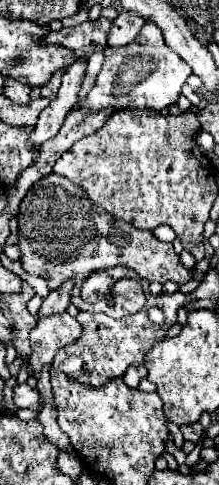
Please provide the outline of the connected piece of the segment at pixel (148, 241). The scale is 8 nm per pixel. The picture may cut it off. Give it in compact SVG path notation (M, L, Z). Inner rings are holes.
M48 174L38 180L20 202L18 212L18 246L20 246L20 262L28 274L40 276L48 282L50 290L56 290L68 278L74 280L72 288L72 304L81 311L104 313L112 318L126 318L142 310L146 298L138 280L120 280L114 288L114 306L106 299L95 303L84 302L80 298L80 286L84 284L86 276L94 270L104 270L110 266L128 266L140 278L148 282L176 282L186 284L192 278L192 272L186 270L174 252L172 244L158 240L152 232L138 230L128 226L126 222L106 214L102 208L94 206L86 192L82 192L74 182L60 174ZM98 222L98 224L96 224ZM104 226L104 230L102 230Z

